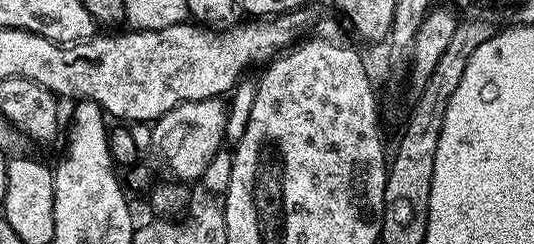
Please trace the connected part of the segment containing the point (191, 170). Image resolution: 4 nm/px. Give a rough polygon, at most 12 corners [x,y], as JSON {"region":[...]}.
{"region":[[188,101],[152,122],[151,149],[182,183],[223,147],[226,106]]}

